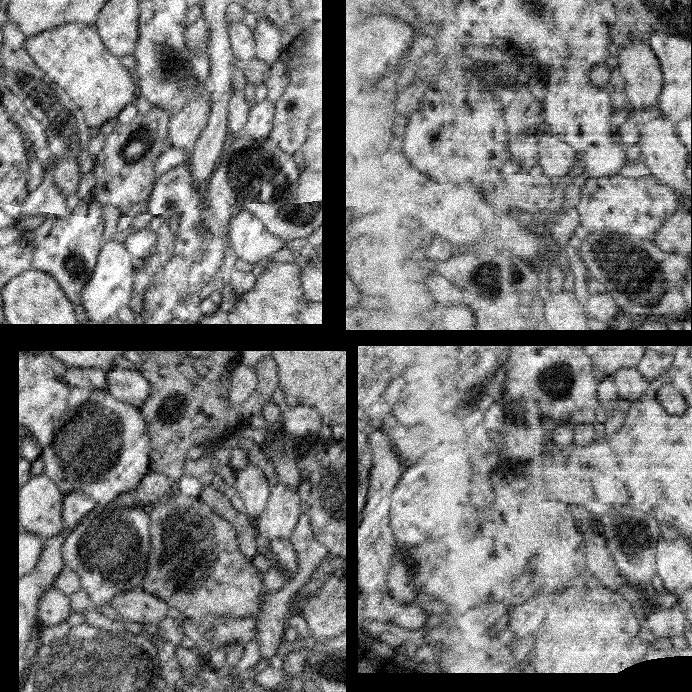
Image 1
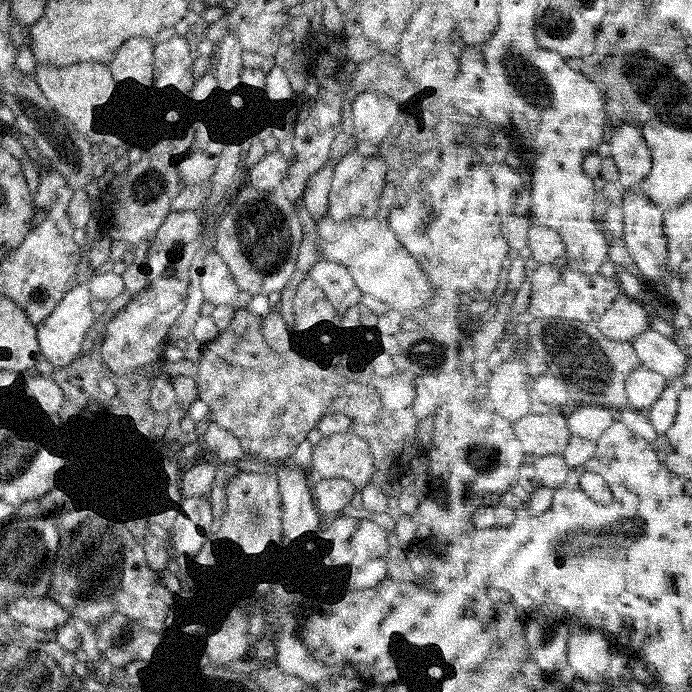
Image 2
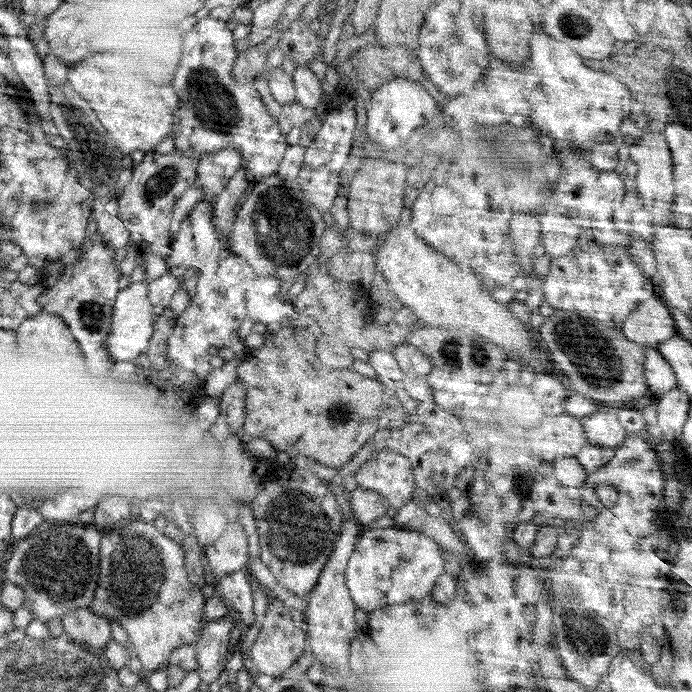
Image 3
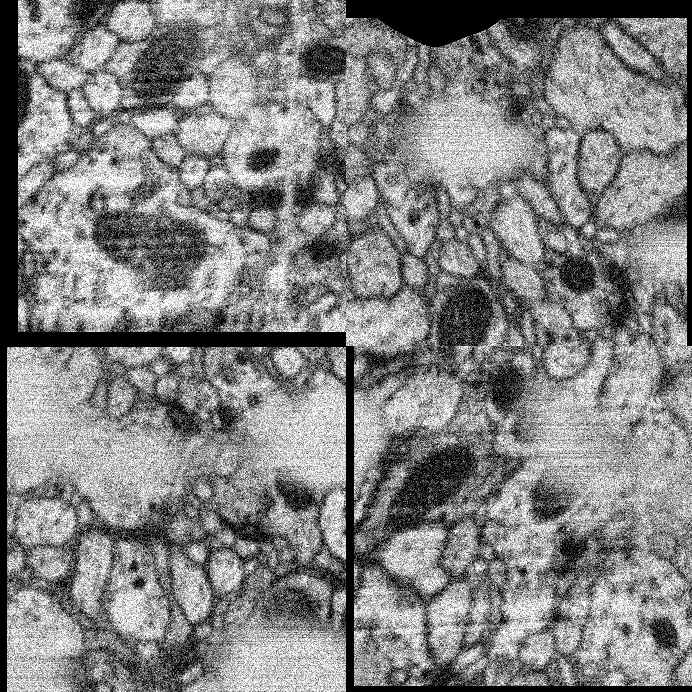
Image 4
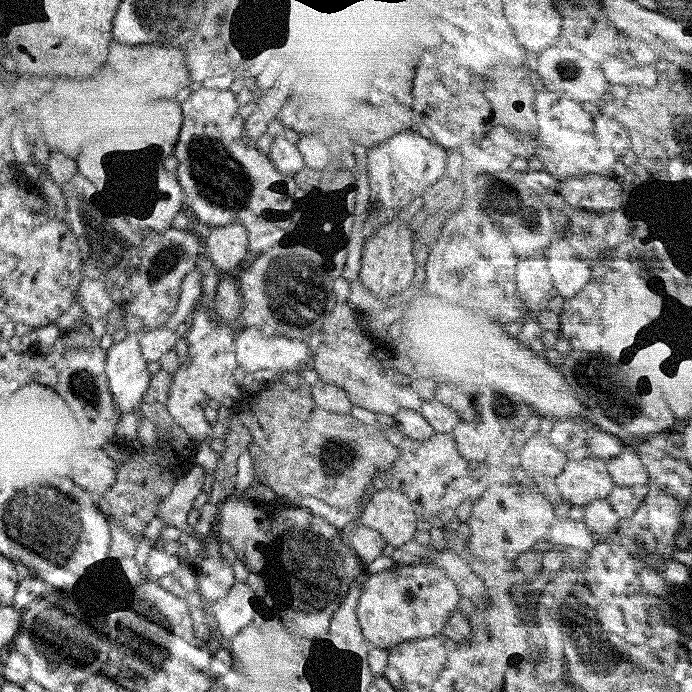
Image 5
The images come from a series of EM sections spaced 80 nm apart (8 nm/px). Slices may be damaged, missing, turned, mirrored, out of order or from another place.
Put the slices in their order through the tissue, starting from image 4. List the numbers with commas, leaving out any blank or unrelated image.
4, 2, 1, 3, 5

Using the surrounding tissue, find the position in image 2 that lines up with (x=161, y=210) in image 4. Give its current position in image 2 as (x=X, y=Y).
(x=582, y=508)

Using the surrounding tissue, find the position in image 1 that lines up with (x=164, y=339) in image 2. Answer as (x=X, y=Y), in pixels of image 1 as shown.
(x=198, y=294)

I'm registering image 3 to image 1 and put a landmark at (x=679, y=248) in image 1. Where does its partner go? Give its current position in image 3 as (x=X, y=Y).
(x=641, y=337)

